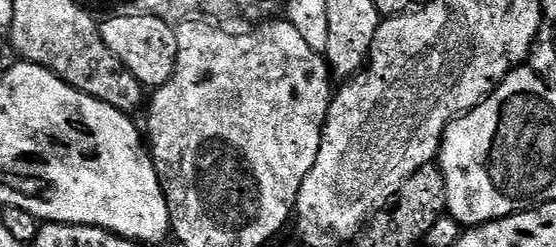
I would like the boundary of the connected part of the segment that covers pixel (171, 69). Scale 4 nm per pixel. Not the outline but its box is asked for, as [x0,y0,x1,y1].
[99,16,175,89]

